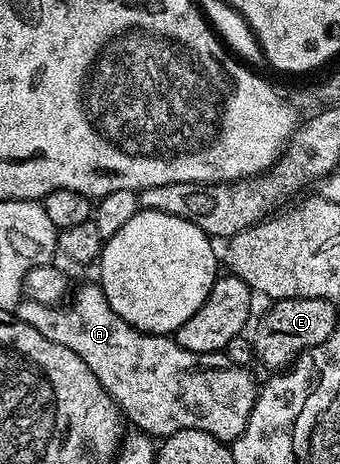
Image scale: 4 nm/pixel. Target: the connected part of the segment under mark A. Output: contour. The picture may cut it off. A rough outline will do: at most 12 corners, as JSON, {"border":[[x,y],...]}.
{"border":[[101,284],[60,305],[22,299],[76,351],[135,430],[227,443],[260,388],[229,359],[174,369],[173,336],[142,333]]}

